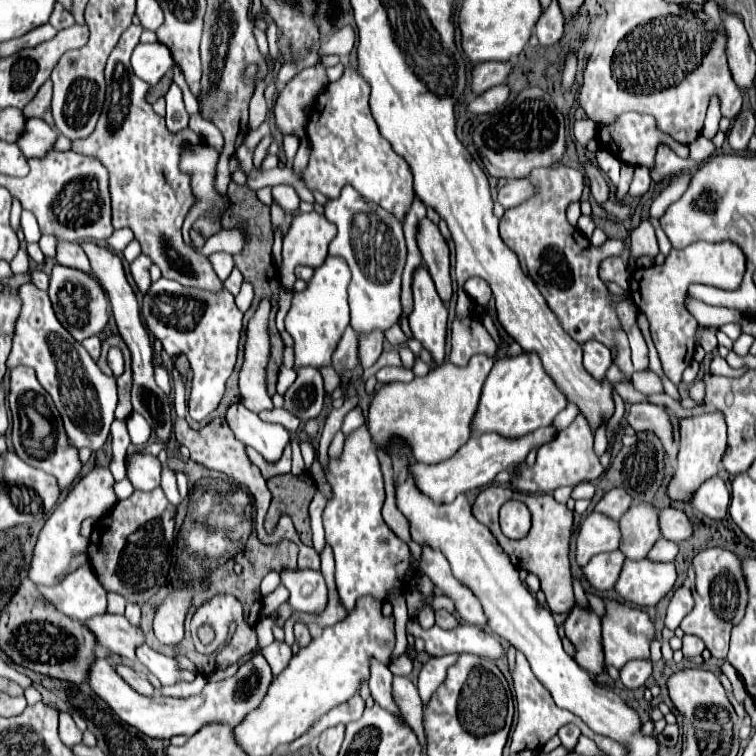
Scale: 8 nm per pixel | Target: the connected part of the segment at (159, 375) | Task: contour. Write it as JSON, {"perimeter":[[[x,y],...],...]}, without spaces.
{"perimeter":[[[154,357],[152,358],[152,362],[154,366],[155,381],[167,396],[169,396],[171,392],[170,374],[161,364],[157,364]]]}

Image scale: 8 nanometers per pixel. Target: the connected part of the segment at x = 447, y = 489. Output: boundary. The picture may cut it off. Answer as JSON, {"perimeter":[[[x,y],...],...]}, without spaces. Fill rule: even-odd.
{"perimeter":[[[551,423],[549,427],[539,427],[537,431],[523,435],[523,437],[517,437],[517,439],[503,439],[503,435],[493,435],[493,433],[473,435],[467,441],[467,445],[463,445],[453,457],[437,463],[437,465],[423,465],[423,463],[415,461],[411,465],[411,471],[415,475],[417,487],[425,495],[429,495],[435,503],[449,503],[459,493],[491,485],[493,479],[497,477],[497,473],[501,473],[503,469],[509,469],[517,463],[523,463],[527,459],[529,451],[533,451],[533,449],[537,451],[545,443],[551,443],[551,439],[555,439],[557,433],[559,433],[557,427]]]}

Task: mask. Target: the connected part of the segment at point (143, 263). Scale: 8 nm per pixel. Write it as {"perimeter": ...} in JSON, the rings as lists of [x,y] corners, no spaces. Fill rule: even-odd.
{"perimeter":[[[139,255],[133,263],[131,263],[131,275],[139,287],[141,293],[149,291],[151,287],[151,275],[149,275],[149,267],[153,265],[153,261],[147,255]]]}

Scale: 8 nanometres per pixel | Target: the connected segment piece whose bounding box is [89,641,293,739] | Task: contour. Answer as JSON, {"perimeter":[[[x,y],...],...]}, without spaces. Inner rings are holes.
{"perimeter":[[[273,641],[271,645],[267,645],[263,649],[263,655],[261,655],[259,649],[253,651],[251,659],[241,663],[233,677],[217,681],[217,683],[207,683],[205,689],[199,695],[193,695],[193,697],[187,697],[187,699],[165,697],[161,693],[155,693],[153,697],[139,695],[101,657],[97,657],[95,663],[89,669],[89,685],[97,695],[101,695],[103,701],[109,703],[109,707],[125,723],[143,731],[147,737],[157,737],[157,739],[171,739],[175,735],[191,737],[201,727],[205,727],[205,723],[225,723],[233,729],[233,727],[237,727],[237,723],[241,723],[241,719],[245,719],[245,715],[249,715],[249,711],[259,707],[261,699],[267,695],[269,683],[273,681],[273,673],[279,675],[287,667],[289,659],[293,657],[293,651],[285,641]],[[271,669],[273,669],[273,673],[271,673]]]}

